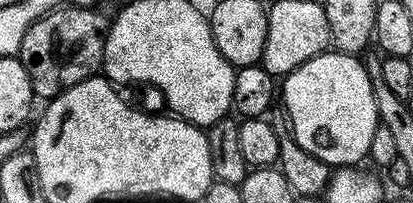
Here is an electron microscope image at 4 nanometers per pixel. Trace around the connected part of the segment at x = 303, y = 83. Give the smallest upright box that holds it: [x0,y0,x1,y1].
[281,49,381,169]

